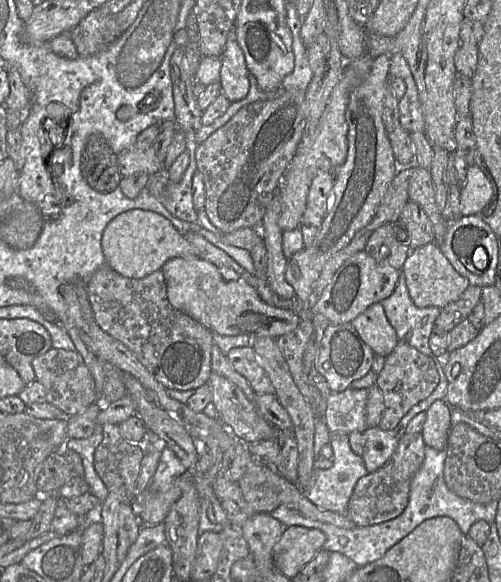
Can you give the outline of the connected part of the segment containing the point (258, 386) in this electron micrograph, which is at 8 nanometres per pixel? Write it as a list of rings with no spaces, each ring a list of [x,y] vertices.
[[[252,347],[231,349],[226,358],[251,385],[256,394],[274,394],[274,387]]]

